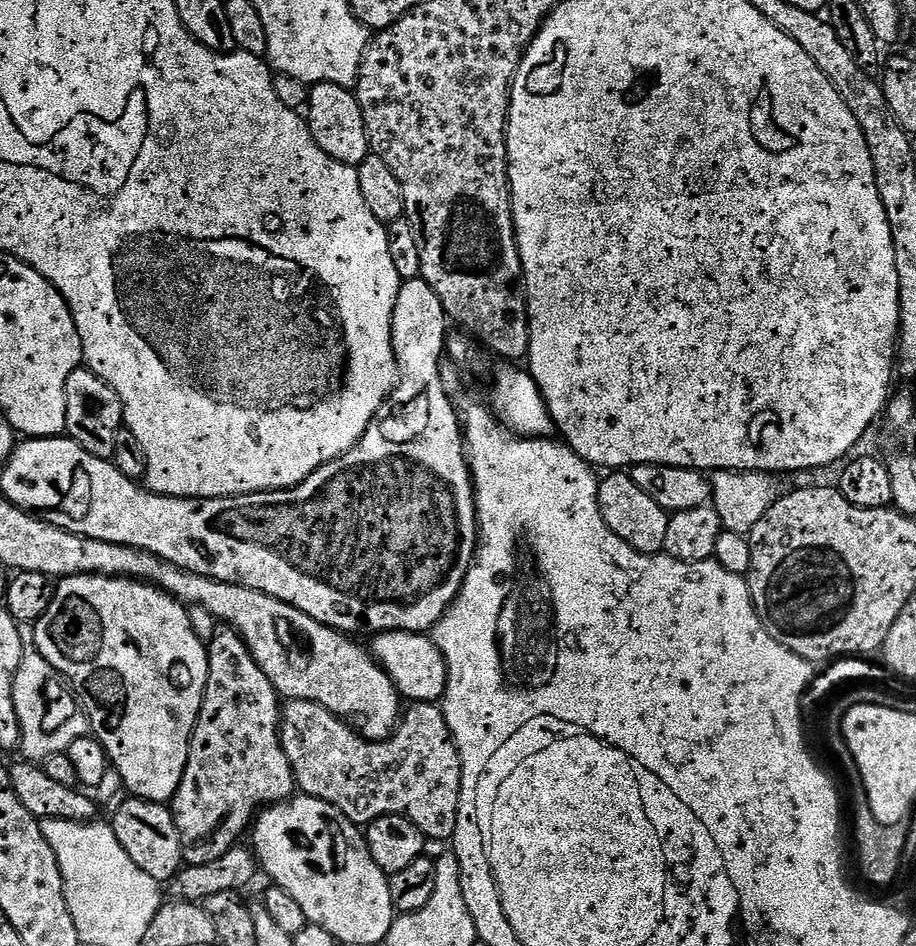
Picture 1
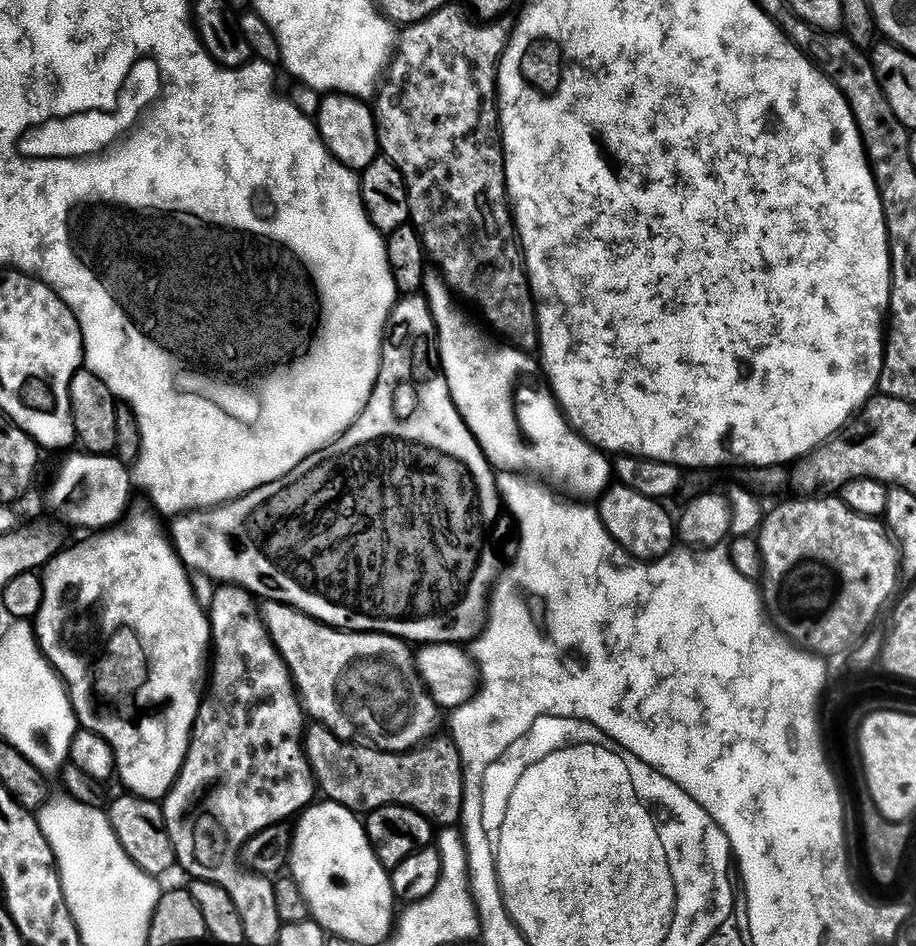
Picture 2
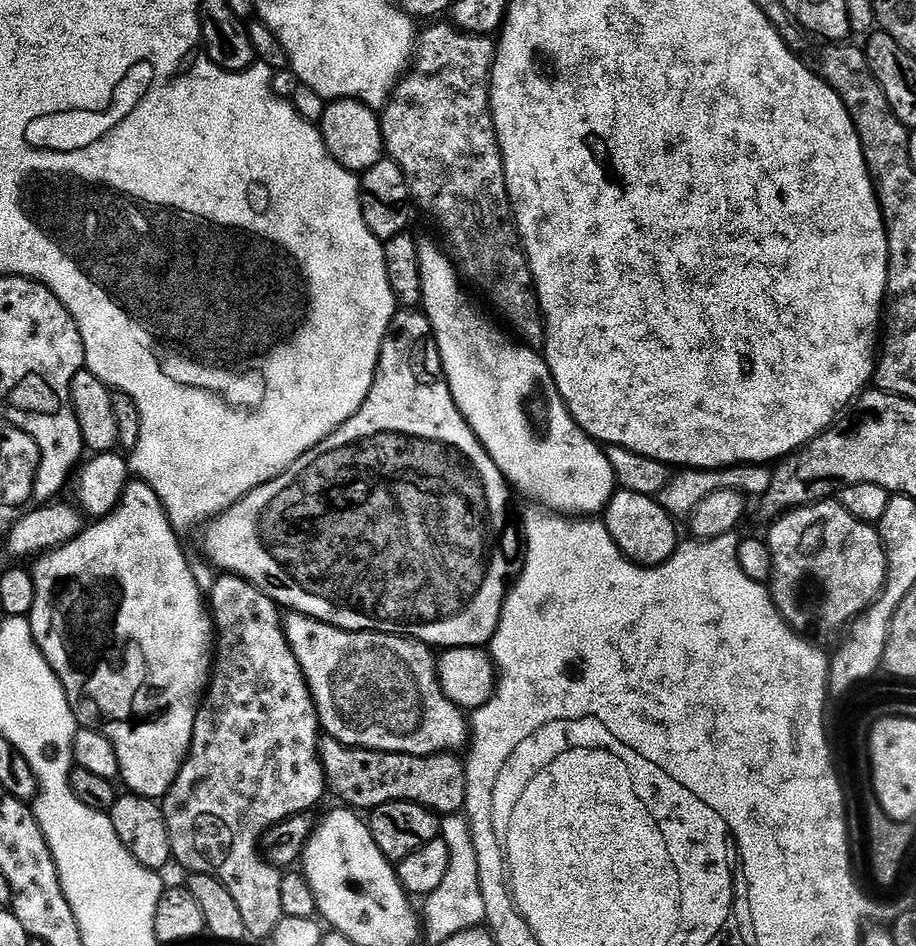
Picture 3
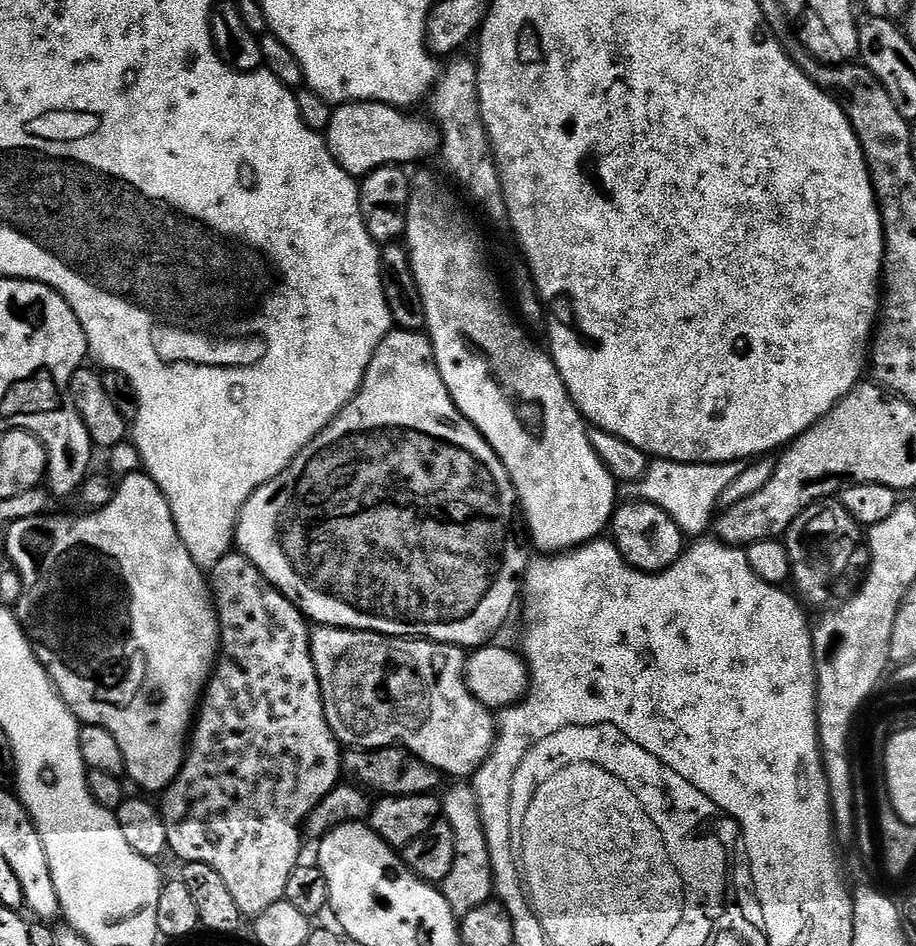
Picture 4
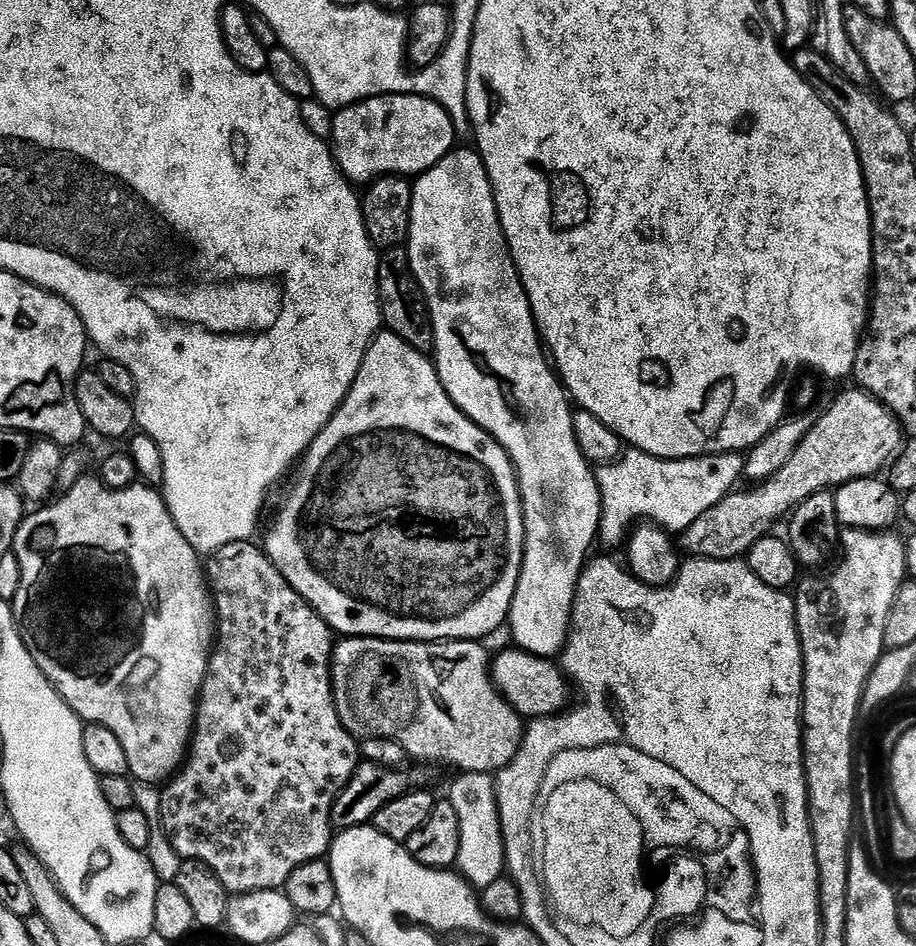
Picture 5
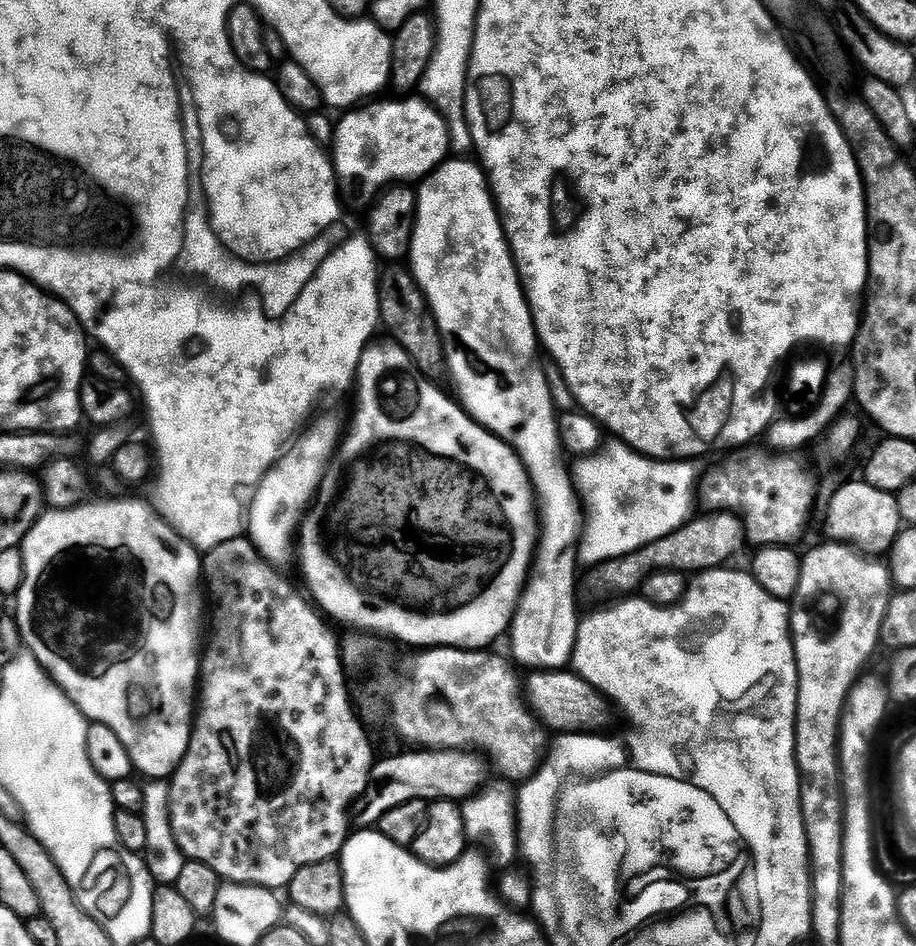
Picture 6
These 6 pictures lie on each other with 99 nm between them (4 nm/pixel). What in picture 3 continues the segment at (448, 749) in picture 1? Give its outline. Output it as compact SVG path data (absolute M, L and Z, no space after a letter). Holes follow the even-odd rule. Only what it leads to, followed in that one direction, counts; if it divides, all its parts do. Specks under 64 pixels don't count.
M331 738L321 739L320 761L324 766L327 787L340 799L341 805L352 810L371 810L386 802L414 802L437 814L456 814L468 802L468 770L456 754L411 756L405 752L374 752L371 748L351 748Z

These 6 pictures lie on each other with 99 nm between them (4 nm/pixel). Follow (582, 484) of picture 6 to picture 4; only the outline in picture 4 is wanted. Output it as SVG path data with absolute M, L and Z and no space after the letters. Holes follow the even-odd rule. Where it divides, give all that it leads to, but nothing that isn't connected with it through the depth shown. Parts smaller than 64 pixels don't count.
M653 459L646 474L635 485L635 495L648 504L658 506L674 518L681 532L688 538L700 538L713 527L714 517L722 498L722 490L742 474L743 460L730 460L727 464L680 464L676 460Z

